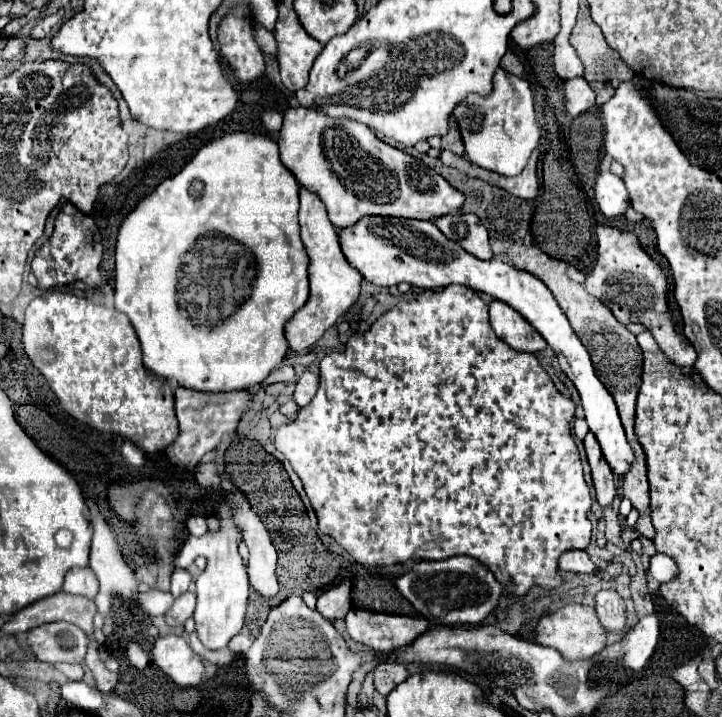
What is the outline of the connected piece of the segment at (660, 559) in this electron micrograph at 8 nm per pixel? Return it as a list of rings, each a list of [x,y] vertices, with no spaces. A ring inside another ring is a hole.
[[[658,552],[658,554],[654,554],[654,556],[650,558],[650,568],[648,568],[648,572],[650,572],[652,578],[658,580],[660,584],[670,582],[670,578],[674,578],[674,574],[676,574],[676,562],[670,560],[670,556]]]

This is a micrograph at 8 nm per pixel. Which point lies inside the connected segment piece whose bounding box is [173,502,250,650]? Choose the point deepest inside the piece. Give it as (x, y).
(222, 588)

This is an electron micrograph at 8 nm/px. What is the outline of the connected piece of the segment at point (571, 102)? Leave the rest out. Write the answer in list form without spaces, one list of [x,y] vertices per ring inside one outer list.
[[[572,78],[564,82],[564,100],[570,116],[578,116],[594,106],[594,90],[584,78]]]

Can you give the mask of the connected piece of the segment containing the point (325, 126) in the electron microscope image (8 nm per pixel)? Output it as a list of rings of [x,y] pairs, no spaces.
[[[298,106],[288,108],[284,114],[284,124],[278,136],[280,160],[296,176],[296,180],[320,194],[326,204],[330,222],[338,228],[354,226],[364,216],[392,216],[392,218],[416,218],[432,220],[444,214],[458,212],[462,208],[462,194],[454,190],[438,172],[428,168],[422,160],[382,142],[366,124],[350,118],[330,118],[318,110]]]

